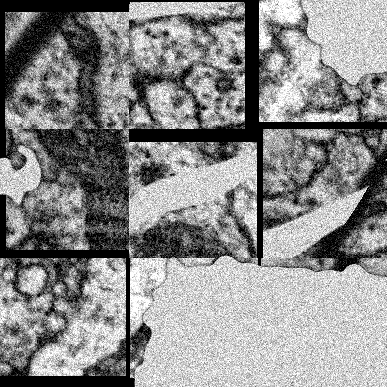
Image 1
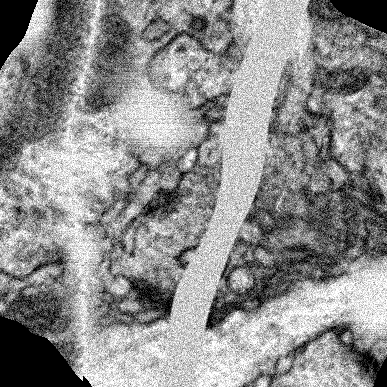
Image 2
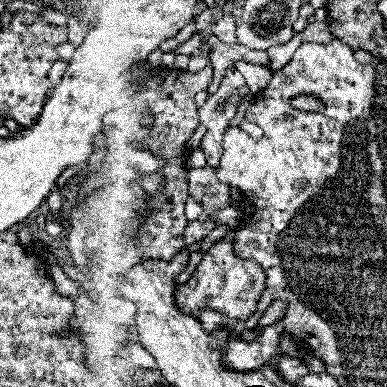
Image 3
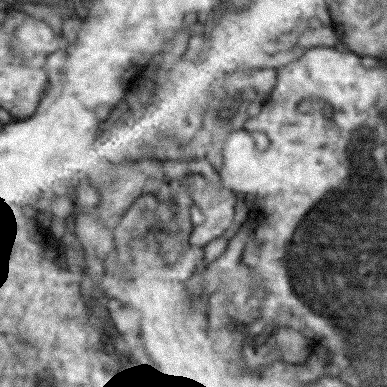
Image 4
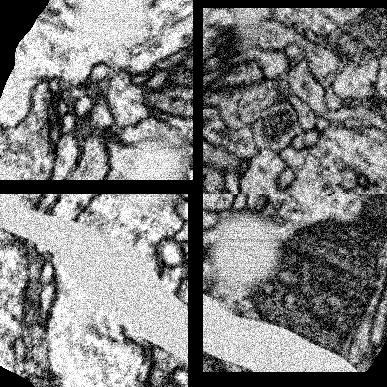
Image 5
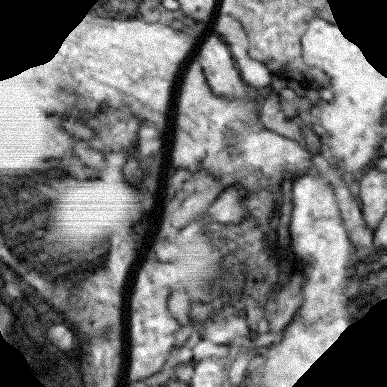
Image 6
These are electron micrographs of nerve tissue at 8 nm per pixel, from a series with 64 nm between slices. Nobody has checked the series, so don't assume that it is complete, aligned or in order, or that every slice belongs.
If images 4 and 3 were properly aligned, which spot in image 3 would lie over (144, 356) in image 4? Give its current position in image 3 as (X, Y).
(136, 350)

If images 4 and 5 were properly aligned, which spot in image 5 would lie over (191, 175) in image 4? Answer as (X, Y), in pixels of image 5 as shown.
(215, 165)

